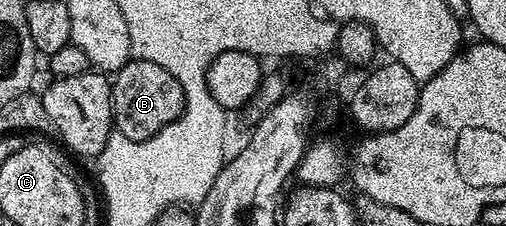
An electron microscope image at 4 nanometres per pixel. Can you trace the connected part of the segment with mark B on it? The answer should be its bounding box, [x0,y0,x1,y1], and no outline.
[112,58,184,139]

